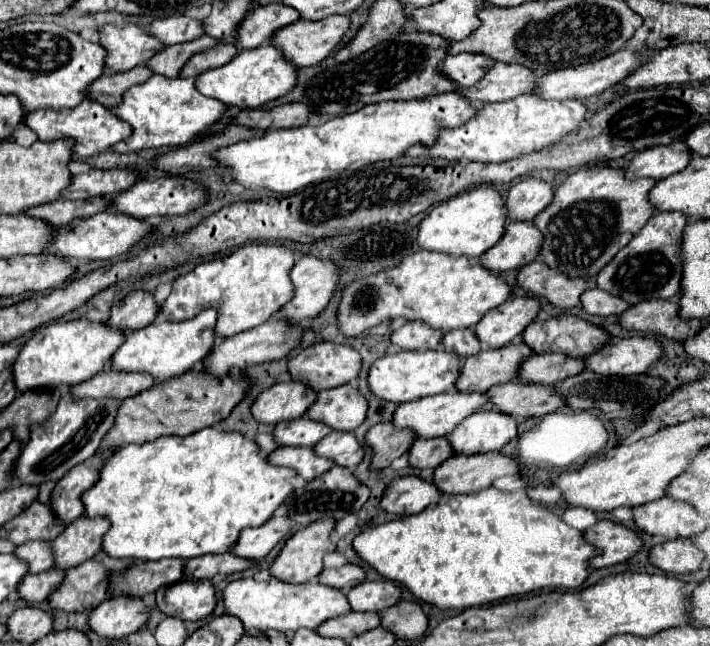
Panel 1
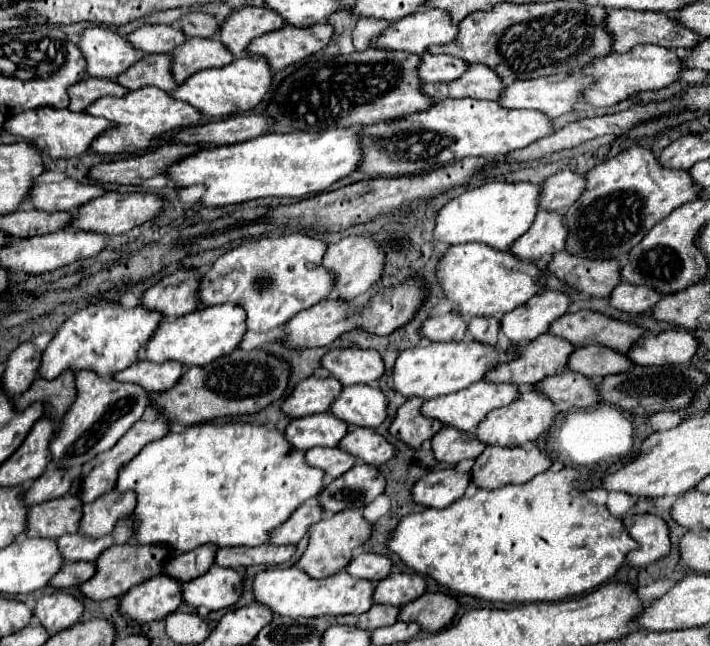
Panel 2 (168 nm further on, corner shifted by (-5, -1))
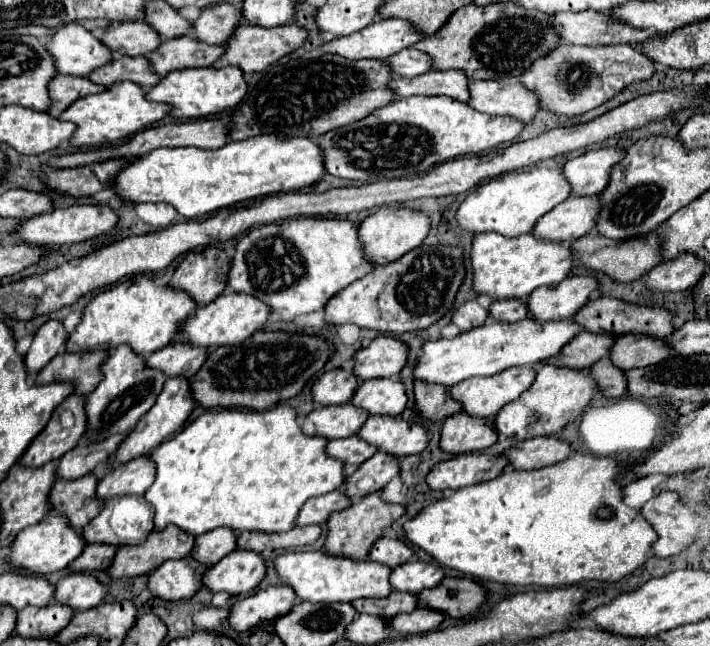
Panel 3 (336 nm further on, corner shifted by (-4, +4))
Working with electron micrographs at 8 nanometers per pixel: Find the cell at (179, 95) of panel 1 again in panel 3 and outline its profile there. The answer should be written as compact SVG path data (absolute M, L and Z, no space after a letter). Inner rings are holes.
M116 82L112 88L100 94L92 94L92 96L84 96L76 100L58 116L58 120L76 124L76 132L70 138L72 146L98 148L104 144L120 144L128 136L160 122L164 116L168 116L168 108L160 102L148 102L144 98L142 86L136 86L132 82Z

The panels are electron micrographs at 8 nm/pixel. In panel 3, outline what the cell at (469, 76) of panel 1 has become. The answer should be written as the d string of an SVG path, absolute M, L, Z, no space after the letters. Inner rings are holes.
M404 48L402 52L386 58L384 62L390 66L392 74L408 76L408 78L412 78L416 74L424 74L432 66L432 60L424 52L420 52L416 48Z

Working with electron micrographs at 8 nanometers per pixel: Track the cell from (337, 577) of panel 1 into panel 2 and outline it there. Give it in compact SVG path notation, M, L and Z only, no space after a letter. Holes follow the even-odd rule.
M361 553L359 557L355 557L345 571L349 571L349 575L357 577L357 579L367 579L367 581L381 581L389 575L391 569L391 559L383 557L383 555L375 555L375 553Z

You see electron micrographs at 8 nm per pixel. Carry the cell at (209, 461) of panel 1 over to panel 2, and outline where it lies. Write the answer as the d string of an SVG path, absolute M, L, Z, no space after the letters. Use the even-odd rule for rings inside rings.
M227 423L191 425L181 433L169 431L165 437L147 443L133 461L119 467L115 491L133 491L137 505L133 511L133 543L163 545L185 553L201 545L215 547L255 547L269 539L269 531L279 527L307 499L323 489L323 471L309 467L303 451L287 443L283 433L267 425Z

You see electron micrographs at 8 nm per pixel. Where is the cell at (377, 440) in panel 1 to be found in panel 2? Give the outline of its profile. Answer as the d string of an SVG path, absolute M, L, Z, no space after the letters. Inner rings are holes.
M417 397L405 401L399 407L393 423L389 425L389 433L393 437L401 439L411 449L417 449L423 441L431 439L441 429L441 423L431 421L431 419L425 419L419 413L421 403L423 403L423 399L417 399Z

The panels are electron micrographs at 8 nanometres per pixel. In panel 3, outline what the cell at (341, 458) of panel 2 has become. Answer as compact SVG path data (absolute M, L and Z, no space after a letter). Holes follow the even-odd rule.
M348 436L342 440L330 440L328 442L328 454L334 458L342 458L348 466L360 466L368 458L372 458L378 452L376 446L364 442L360 436Z

